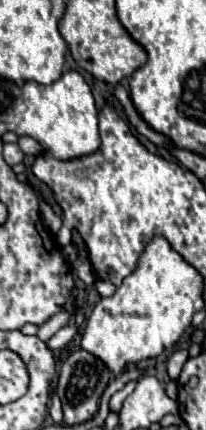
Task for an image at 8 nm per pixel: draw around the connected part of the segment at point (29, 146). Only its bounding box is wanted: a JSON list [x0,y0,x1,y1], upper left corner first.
[17,137,41,155]

